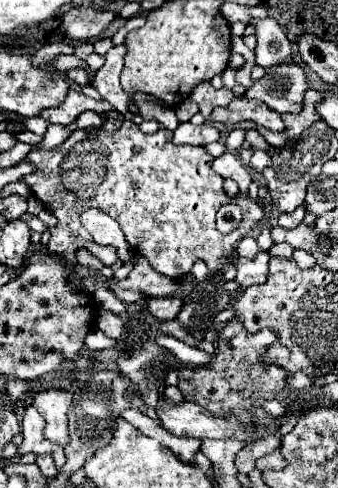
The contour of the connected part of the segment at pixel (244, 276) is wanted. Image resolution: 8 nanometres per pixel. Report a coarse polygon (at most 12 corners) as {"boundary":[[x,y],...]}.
{"boundary":[[269,253],[233,257],[241,289],[261,285],[269,275]]}

